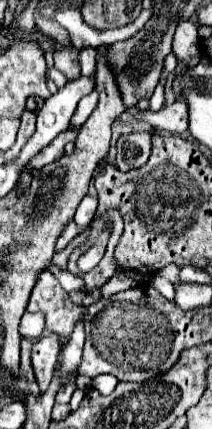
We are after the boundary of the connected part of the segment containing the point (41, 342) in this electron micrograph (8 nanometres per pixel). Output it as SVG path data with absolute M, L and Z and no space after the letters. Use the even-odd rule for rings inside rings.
M47 333L41 339L35 341L33 345L33 369L37 375L39 387L49 387L57 361L59 361L59 351L61 351L61 339L55 333Z

